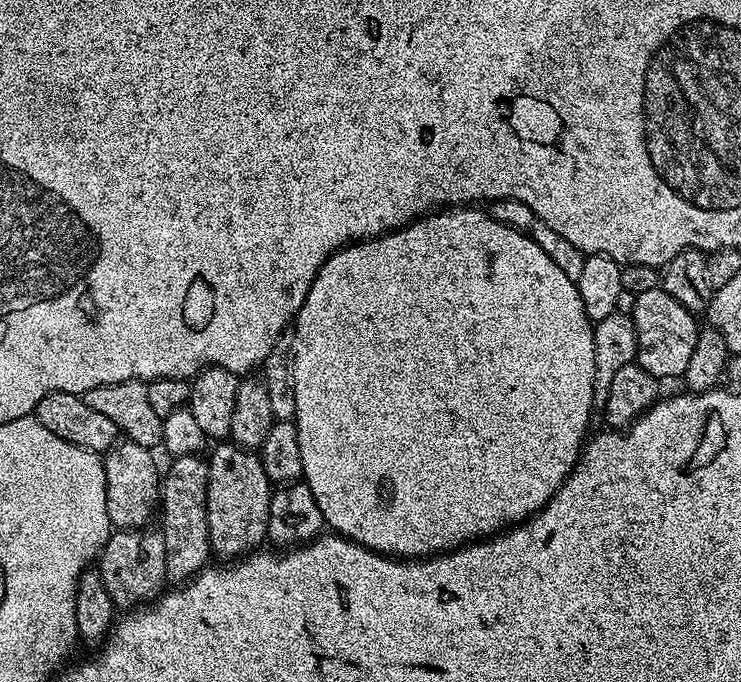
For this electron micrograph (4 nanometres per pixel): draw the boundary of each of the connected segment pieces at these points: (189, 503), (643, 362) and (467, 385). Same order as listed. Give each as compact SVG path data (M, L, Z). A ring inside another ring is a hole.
M203 455L177 456L171 461L168 472L163 473L158 501L159 515L164 515L162 531L166 542L166 574L172 582L187 582L209 567L208 556L213 555L210 546L210 522L206 522L206 486L208 485L208 462Z
M657 286L646 290L645 293L636 294L630 315L634 322L634 330L638 334L635 363L657 378L683 377L690 362L690 354L694 354L694 342L698 342L700 333L694 313L686 310L682 302L674 302L674 298L670 298L670 294L666 294L662 286Z
M448 206L443 210L433 211L419 220L413 220L406 228L397 228L394 232L387 232L384 236L374 236L371 240L357 240L347 247L338 249L318 270L318 274L306 294L306 302L302 302L294 321L294 327L291 329L294 338L292 347L294 406L296 407L294 423L297 428L298 446L301 447L302 480L303 483L310 486L310 494L314 494L314 502L318 502L318 510L322 510L325 525L335 535L345 536L355 544L361 544L363 548L368 548L372 552L380 552L384 556L427 558L450 552L454 548L479 541L481 538L491 538L515 525L523 524L528 517L543 510L552 501L553 494L562 486L564 479L572 473L572 467L580 459L580 453L586 443L585 437L589 435L588 419L591 418L592 412L594 413L592 402L594 394L593 327L594 323L587 316L584 298L577 281L566 278L566 274L562 274L558 262L554 262L554 258L550 258L550 254L546 254L546 250L542 250L542 246L538 246L538 242L534 242L530 237L524 236L510 226L502 226L480 206Z

